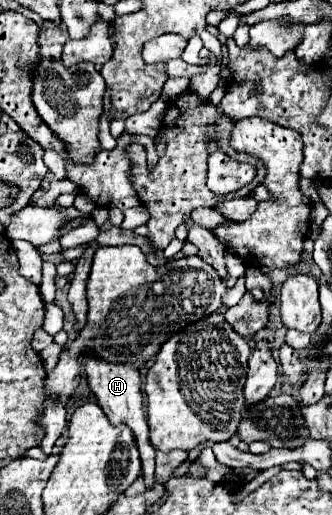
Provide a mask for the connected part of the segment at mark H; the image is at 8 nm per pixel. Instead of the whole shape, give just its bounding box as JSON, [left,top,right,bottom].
[83,355,155,487]

